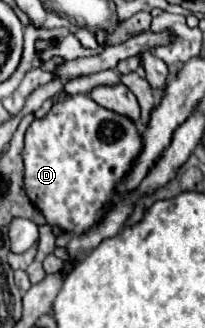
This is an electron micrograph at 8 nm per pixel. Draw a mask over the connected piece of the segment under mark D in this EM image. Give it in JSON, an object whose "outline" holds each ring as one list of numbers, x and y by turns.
{"outline":[[85,94,61,98,43,118,35,118,25,132,25,192,51,226,83,234,115,198,117,184,127,176,141,148,143,140,131,118,99,106]]}

